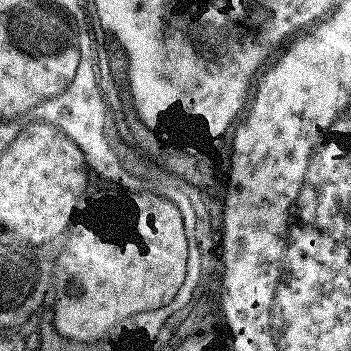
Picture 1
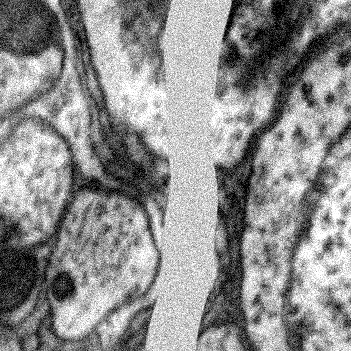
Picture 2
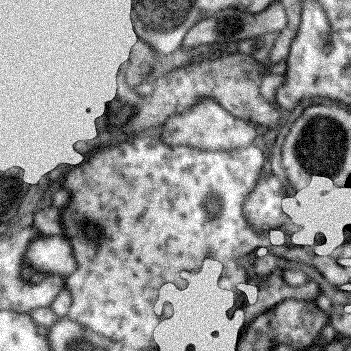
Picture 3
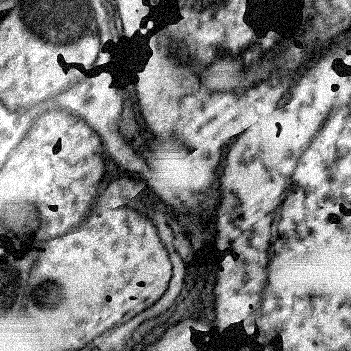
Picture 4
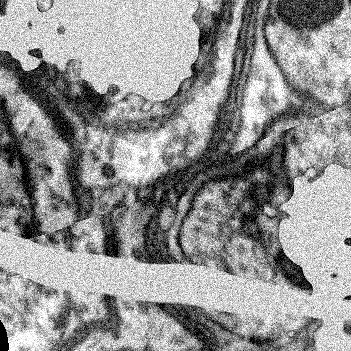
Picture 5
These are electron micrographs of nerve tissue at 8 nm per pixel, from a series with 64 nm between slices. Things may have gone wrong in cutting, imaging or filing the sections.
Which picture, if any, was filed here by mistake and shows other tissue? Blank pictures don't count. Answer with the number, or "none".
3

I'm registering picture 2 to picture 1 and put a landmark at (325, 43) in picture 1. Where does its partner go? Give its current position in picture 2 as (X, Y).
(343, 45)

